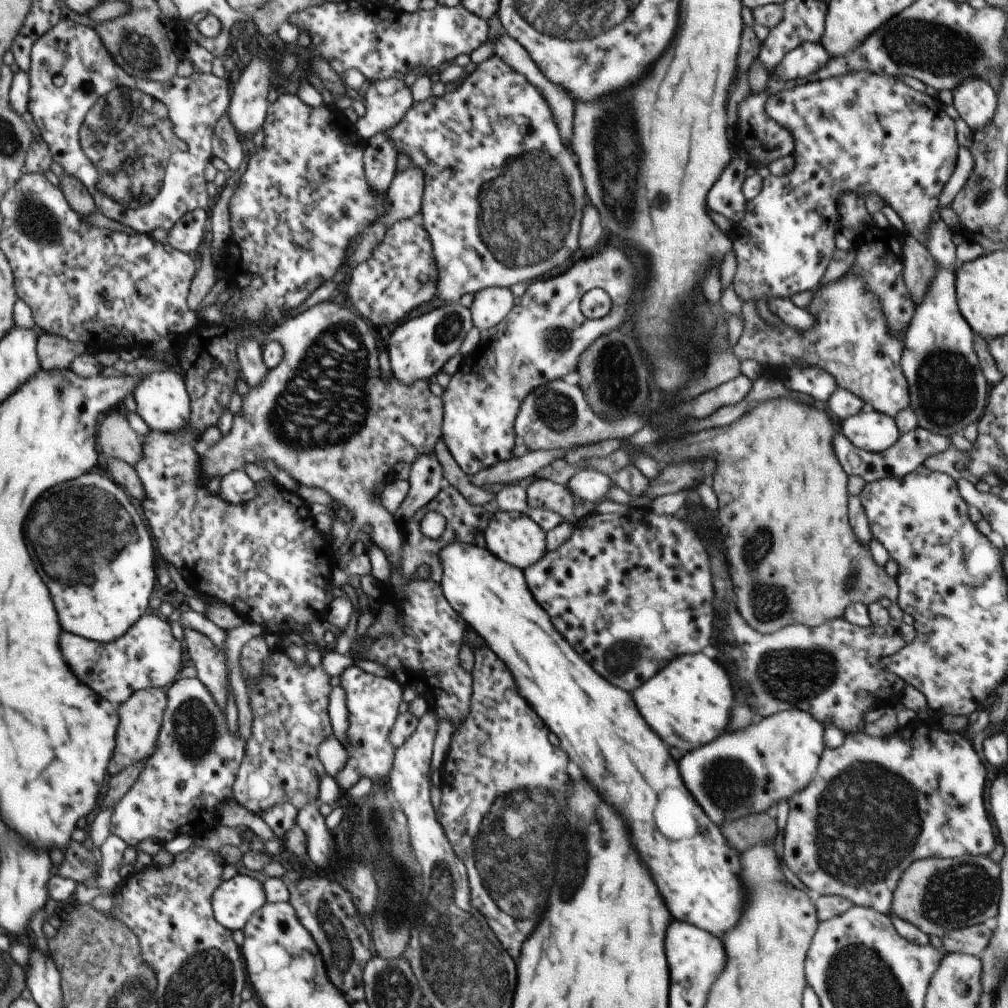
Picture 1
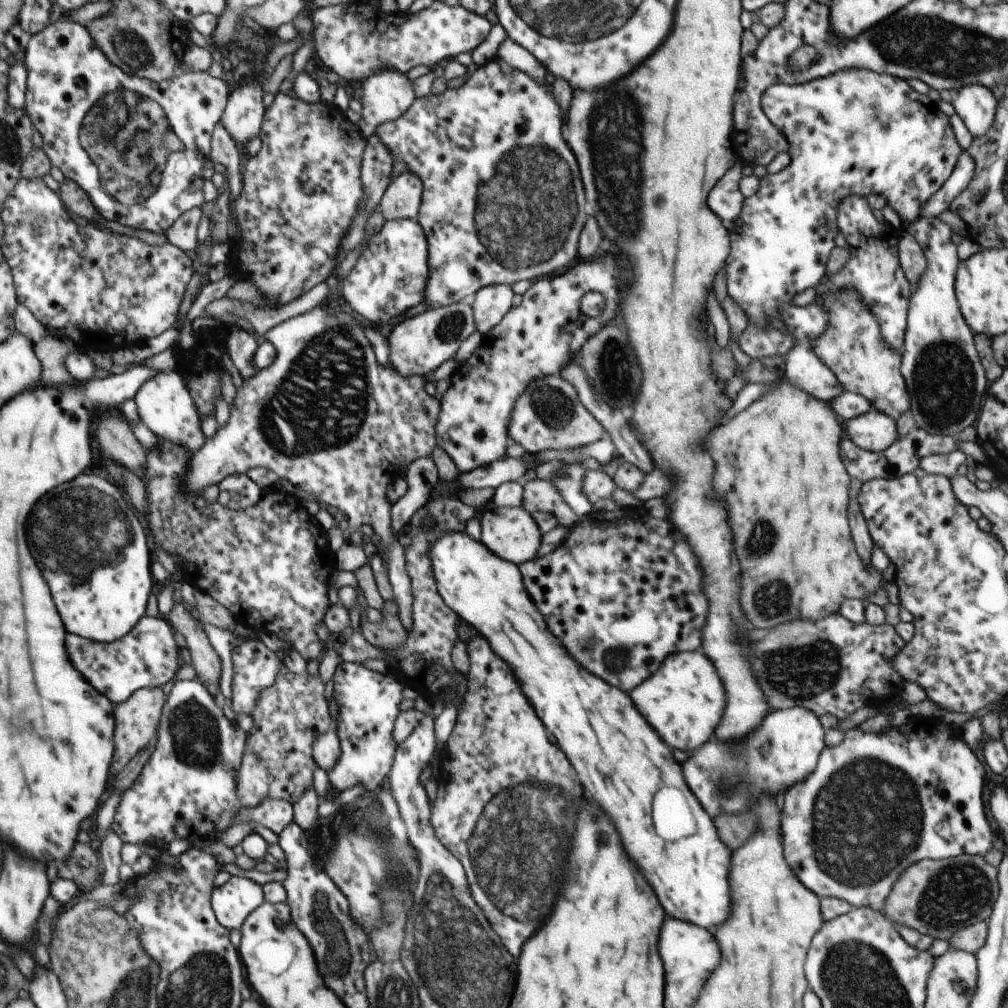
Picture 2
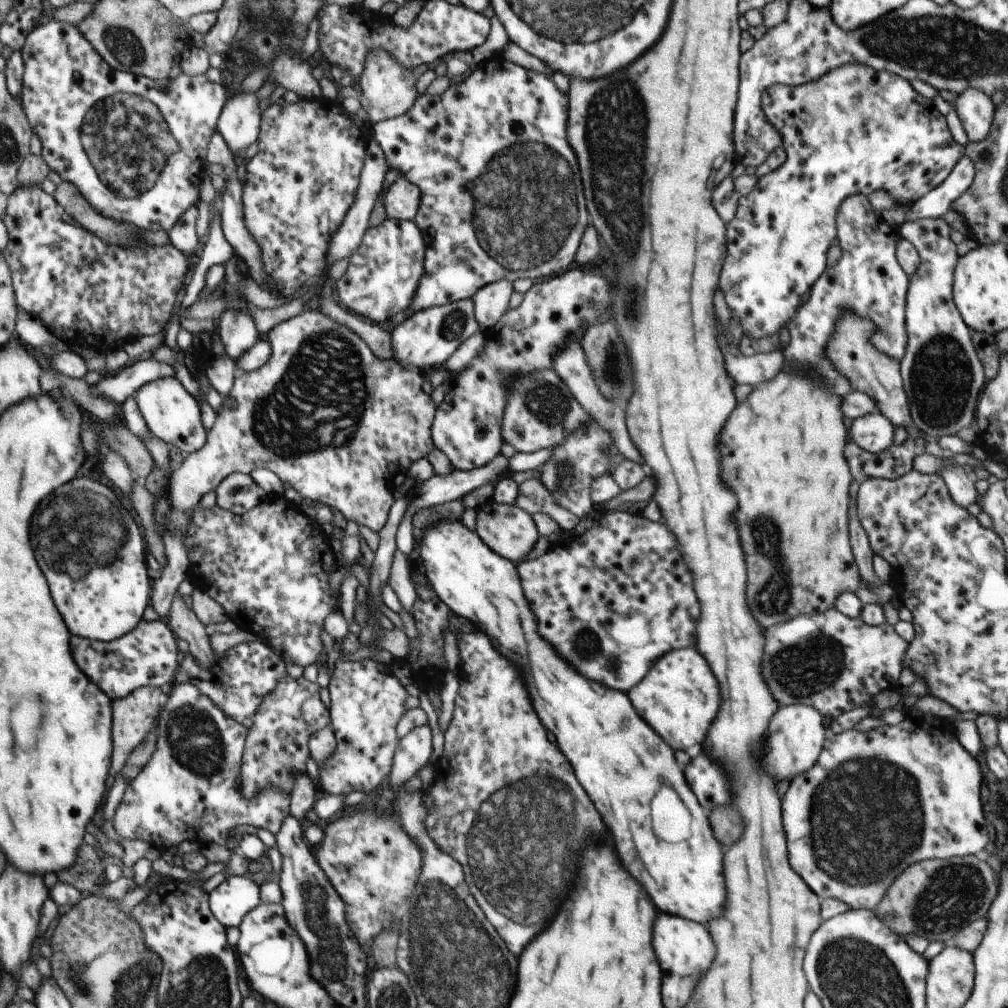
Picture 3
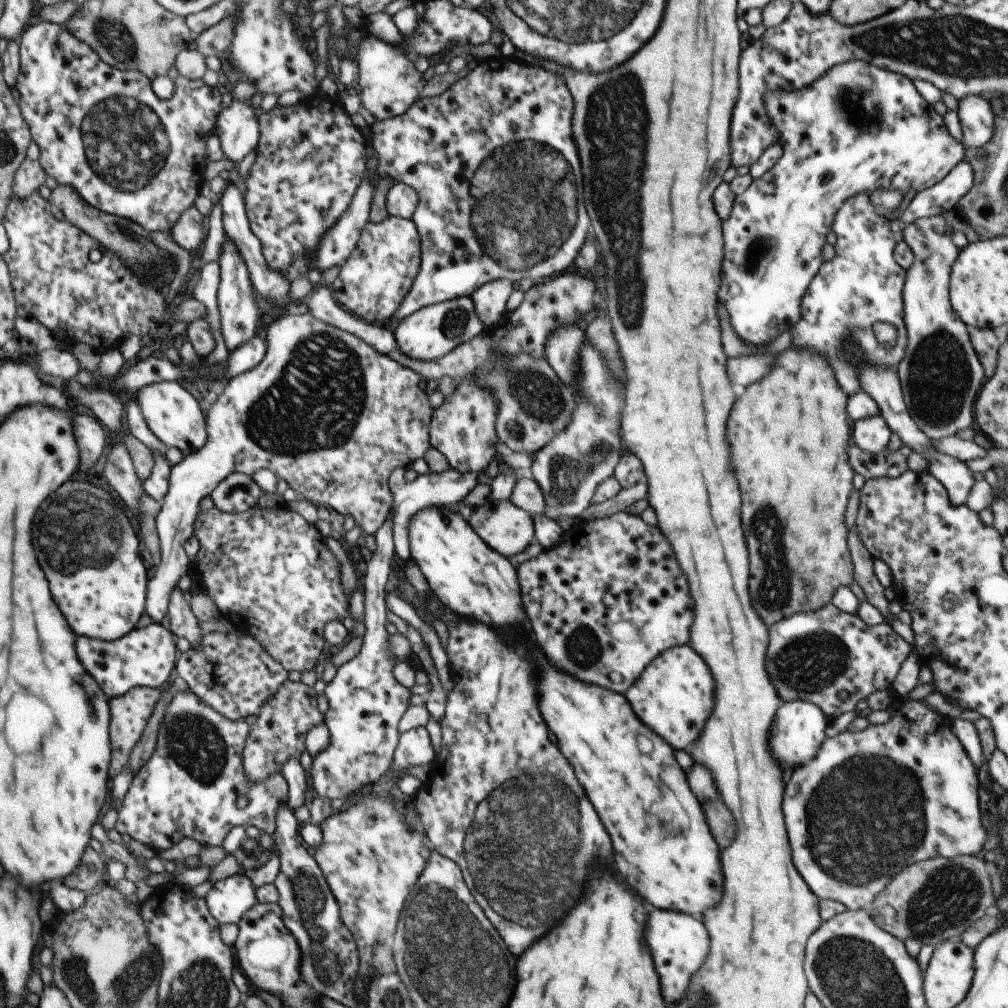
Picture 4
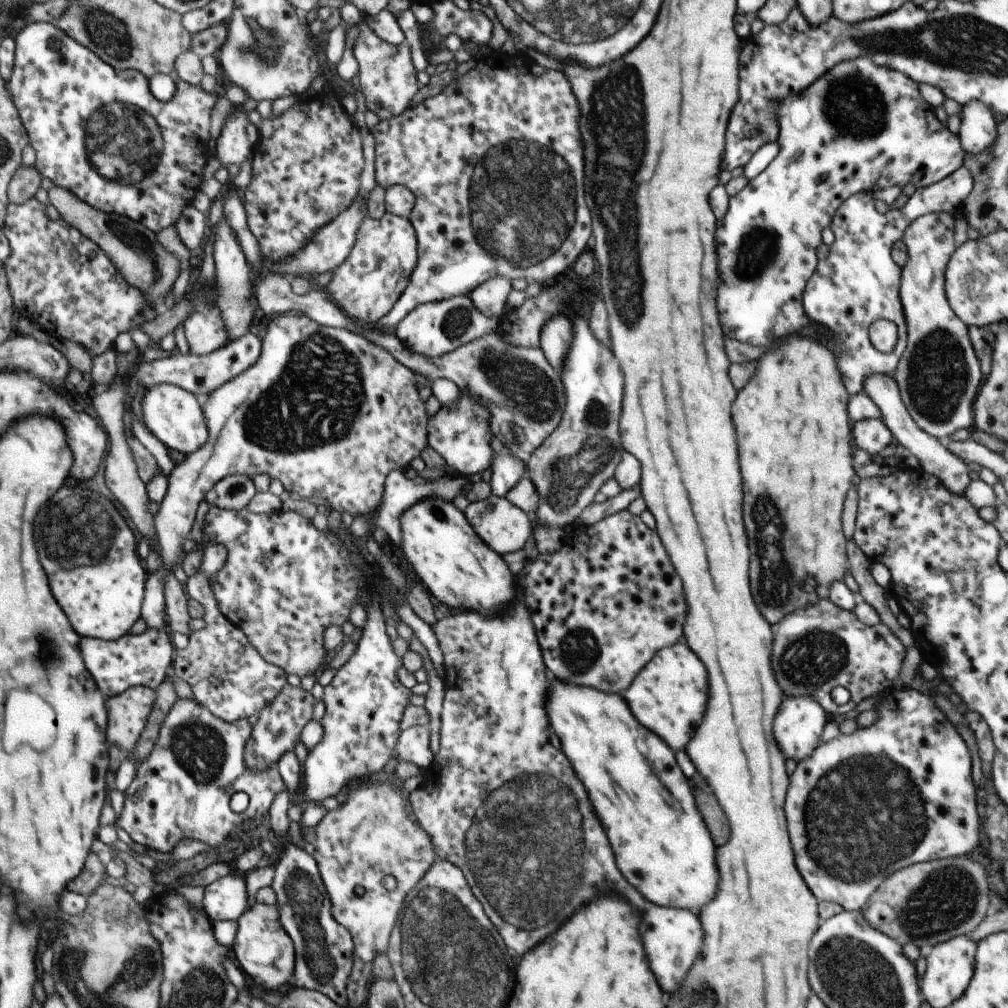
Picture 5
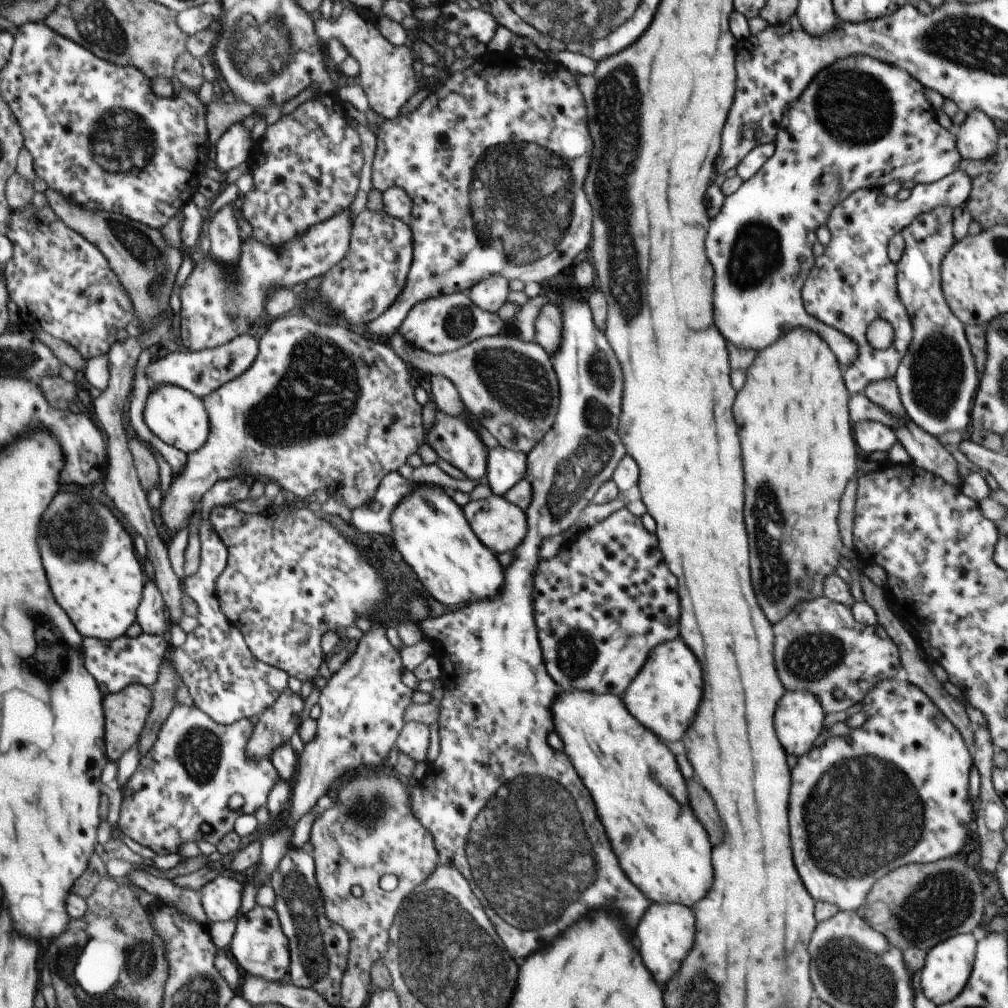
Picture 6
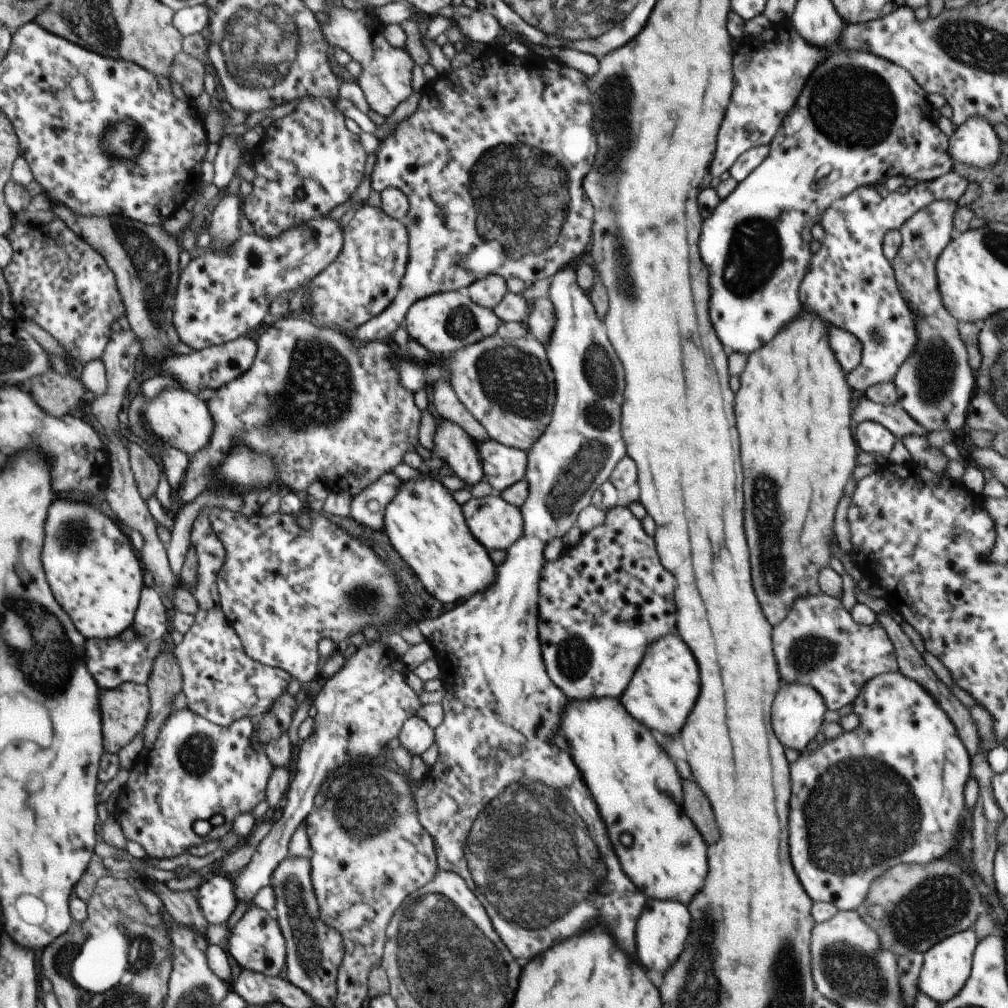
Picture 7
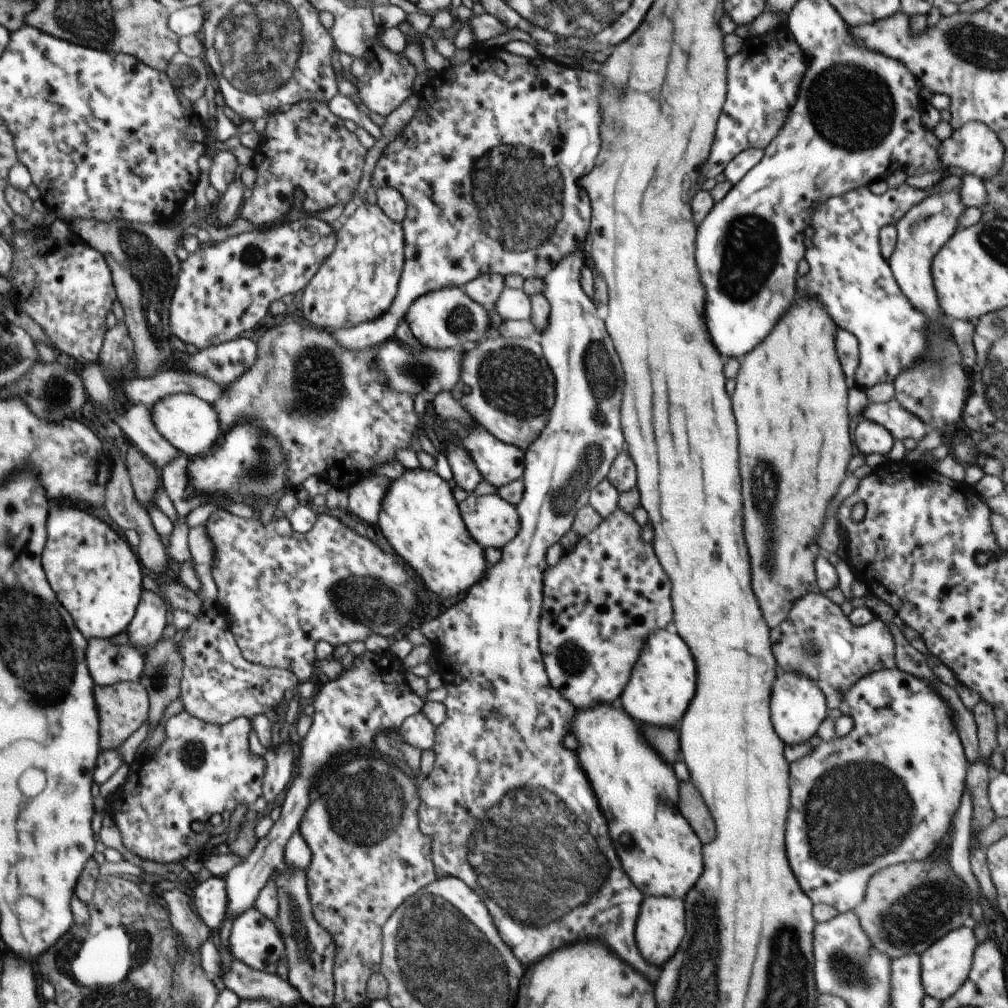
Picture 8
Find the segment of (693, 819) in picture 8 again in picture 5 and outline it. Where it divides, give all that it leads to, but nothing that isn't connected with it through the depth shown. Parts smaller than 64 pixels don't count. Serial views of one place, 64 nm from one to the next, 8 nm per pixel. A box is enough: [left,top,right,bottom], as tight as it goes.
[696,786,730,846]

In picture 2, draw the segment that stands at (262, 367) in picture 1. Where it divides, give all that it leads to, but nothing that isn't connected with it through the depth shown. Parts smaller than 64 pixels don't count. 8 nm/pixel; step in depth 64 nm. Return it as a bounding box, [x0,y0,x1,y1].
[226,325,260,380]

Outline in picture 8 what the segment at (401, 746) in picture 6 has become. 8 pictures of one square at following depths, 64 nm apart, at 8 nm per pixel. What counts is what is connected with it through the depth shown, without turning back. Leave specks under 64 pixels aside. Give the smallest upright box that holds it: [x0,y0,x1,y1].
[396,711,435,750]

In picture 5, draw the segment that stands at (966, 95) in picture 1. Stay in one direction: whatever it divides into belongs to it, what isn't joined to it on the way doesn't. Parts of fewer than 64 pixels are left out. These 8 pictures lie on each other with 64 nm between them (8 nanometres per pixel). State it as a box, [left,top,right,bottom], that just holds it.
[958,100,997,157]

